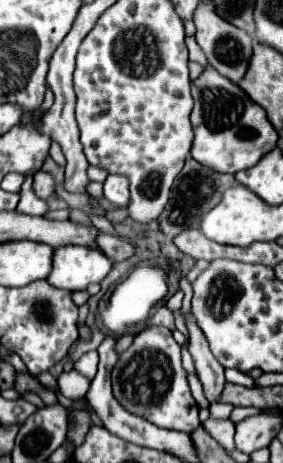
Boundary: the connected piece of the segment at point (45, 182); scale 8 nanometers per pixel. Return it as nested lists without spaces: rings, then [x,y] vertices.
[[[34,174],[34,182],[32,182],[34,194],[42,200],[48,200],[52,196],[54,190],[54,180],[50,174]]]

